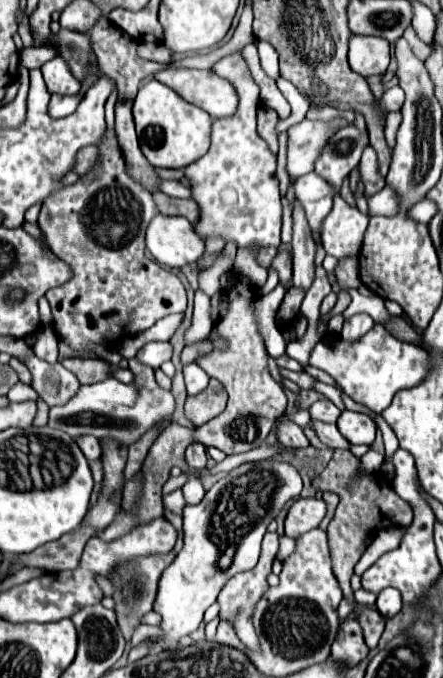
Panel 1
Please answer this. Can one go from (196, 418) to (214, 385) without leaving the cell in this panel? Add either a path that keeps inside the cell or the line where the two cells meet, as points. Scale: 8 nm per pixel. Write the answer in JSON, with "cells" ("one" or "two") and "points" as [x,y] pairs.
{"cells":"one","points":[[208,402]]}

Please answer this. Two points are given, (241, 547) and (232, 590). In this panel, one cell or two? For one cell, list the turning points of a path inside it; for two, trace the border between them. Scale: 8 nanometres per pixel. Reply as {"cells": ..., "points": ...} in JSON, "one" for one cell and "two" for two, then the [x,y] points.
{"cells":"two","points":[[217,602],[223,585],[231,577],[234,577],[237,573],[250,571],[257,565],[262,540],[267,532]]}

